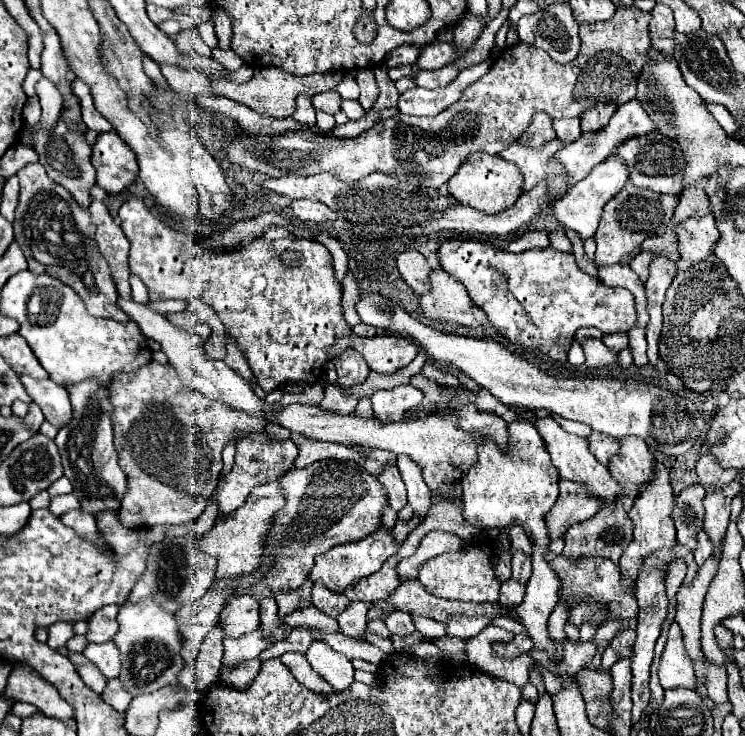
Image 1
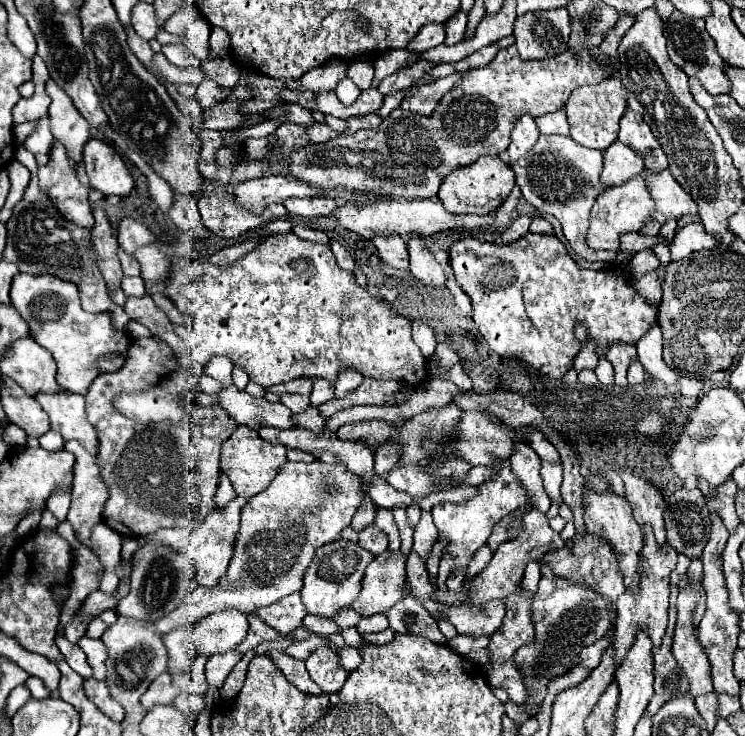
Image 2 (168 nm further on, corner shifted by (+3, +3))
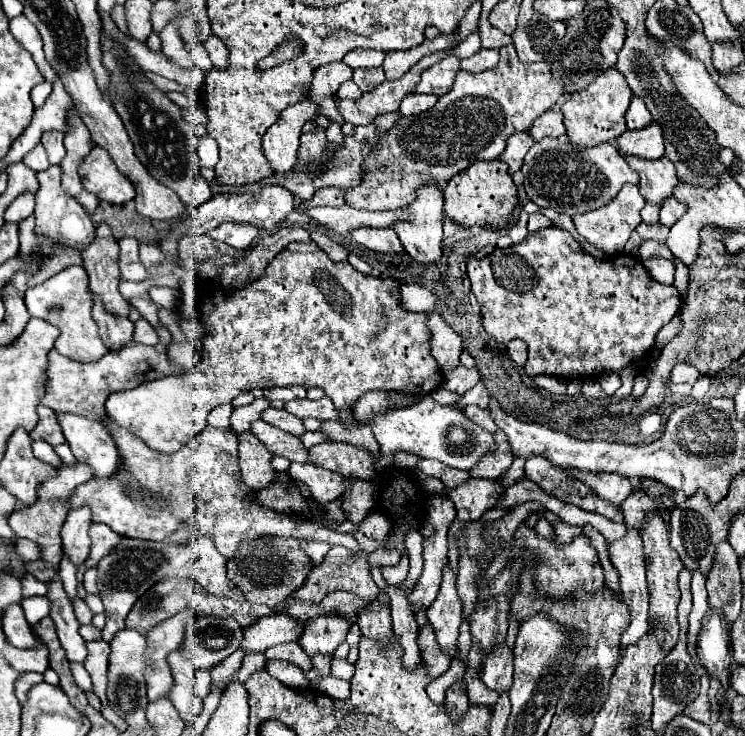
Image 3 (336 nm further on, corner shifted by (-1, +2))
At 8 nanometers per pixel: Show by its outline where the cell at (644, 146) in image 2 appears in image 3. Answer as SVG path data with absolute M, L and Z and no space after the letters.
M634 96L632 102L630 102L630 108L628 108L628 112L626 112L626 126L628 126L630 130L638 130L638 128L648 126L650 122L652 122L652 114L650 114L650 110L646 108L644 100L638 98L638 96Z

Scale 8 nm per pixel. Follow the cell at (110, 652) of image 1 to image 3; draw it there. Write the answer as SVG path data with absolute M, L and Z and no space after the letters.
M104 640L88 642L88 656L84 660L84 668L88 670L92 678L94 692L100 696L102 704L106 704L106 670L108 670L108 654L110 654L110 644Z

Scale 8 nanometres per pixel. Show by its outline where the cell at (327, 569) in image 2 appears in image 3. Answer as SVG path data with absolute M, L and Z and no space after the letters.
M320 614L306 624L306 634L298 640L302 650L312 658L316 654L334 656L334 650L344 642L350 630L348 616L342 614Z

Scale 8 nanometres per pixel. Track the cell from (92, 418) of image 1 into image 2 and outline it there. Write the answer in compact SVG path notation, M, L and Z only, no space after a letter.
M66 441L64 449L76 457L72 479L72 503L68 521L76 533L90 537L90 529L102 521L102 509L108 499L108 487L102 481L96 455L86 451L78 441Z

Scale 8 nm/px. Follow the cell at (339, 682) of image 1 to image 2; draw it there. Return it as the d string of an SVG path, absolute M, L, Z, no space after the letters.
M318 647L316 651L312 651L310 657L306 659L306 669L308 669L312 681L324 693L340 691L348 677L348 671L342 669L342 665L340 665L338 653L332 651L330 647Z

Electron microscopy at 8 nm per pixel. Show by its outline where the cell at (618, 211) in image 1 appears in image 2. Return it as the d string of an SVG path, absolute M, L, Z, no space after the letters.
M642 175L632 177L630 181L626 181L626 185L610 187L598 195L598 199L590 211L590 229L588 229L588 237L586 237L588 245L592 249L618 251L620 237L624 233L642 231L642 227L652 219L652 213L654 213L654 201L644 185Z

